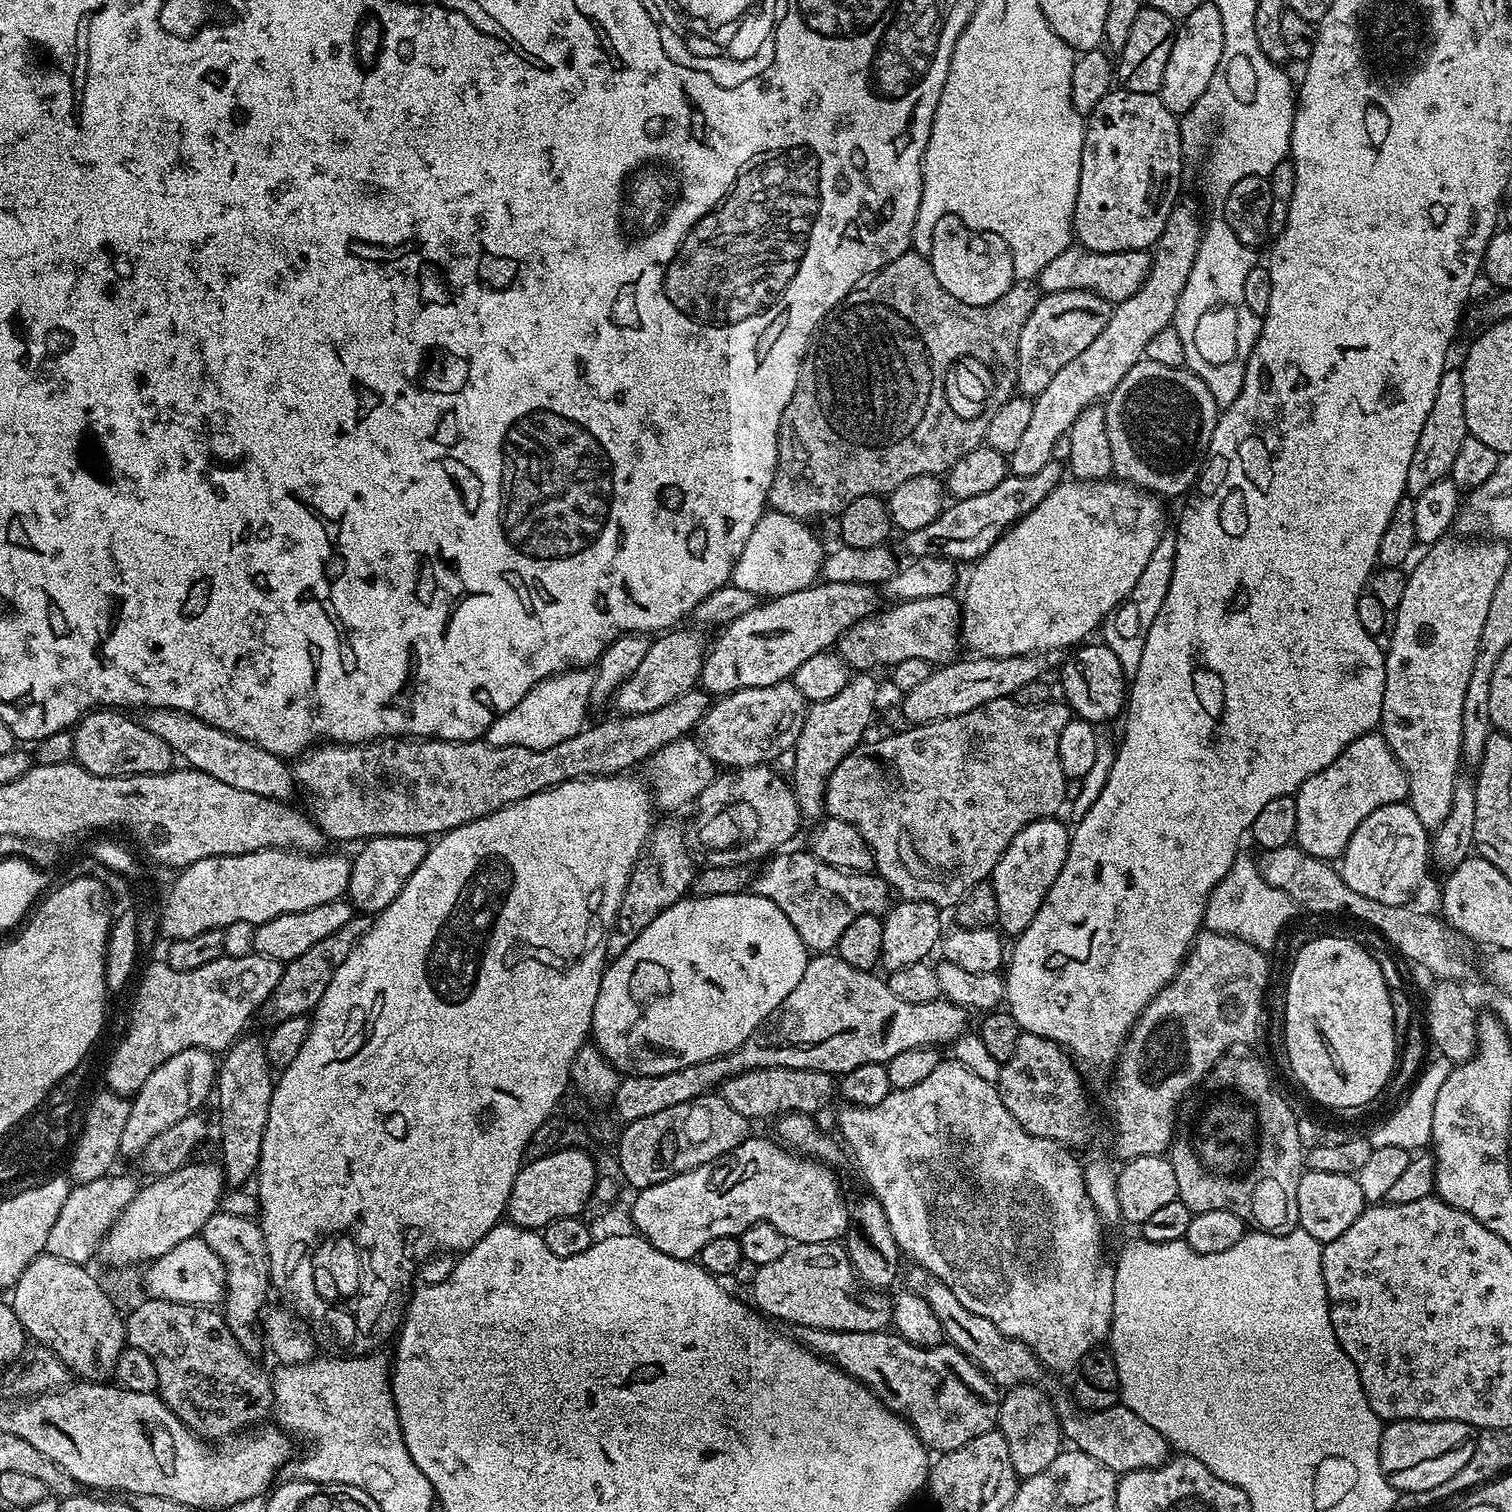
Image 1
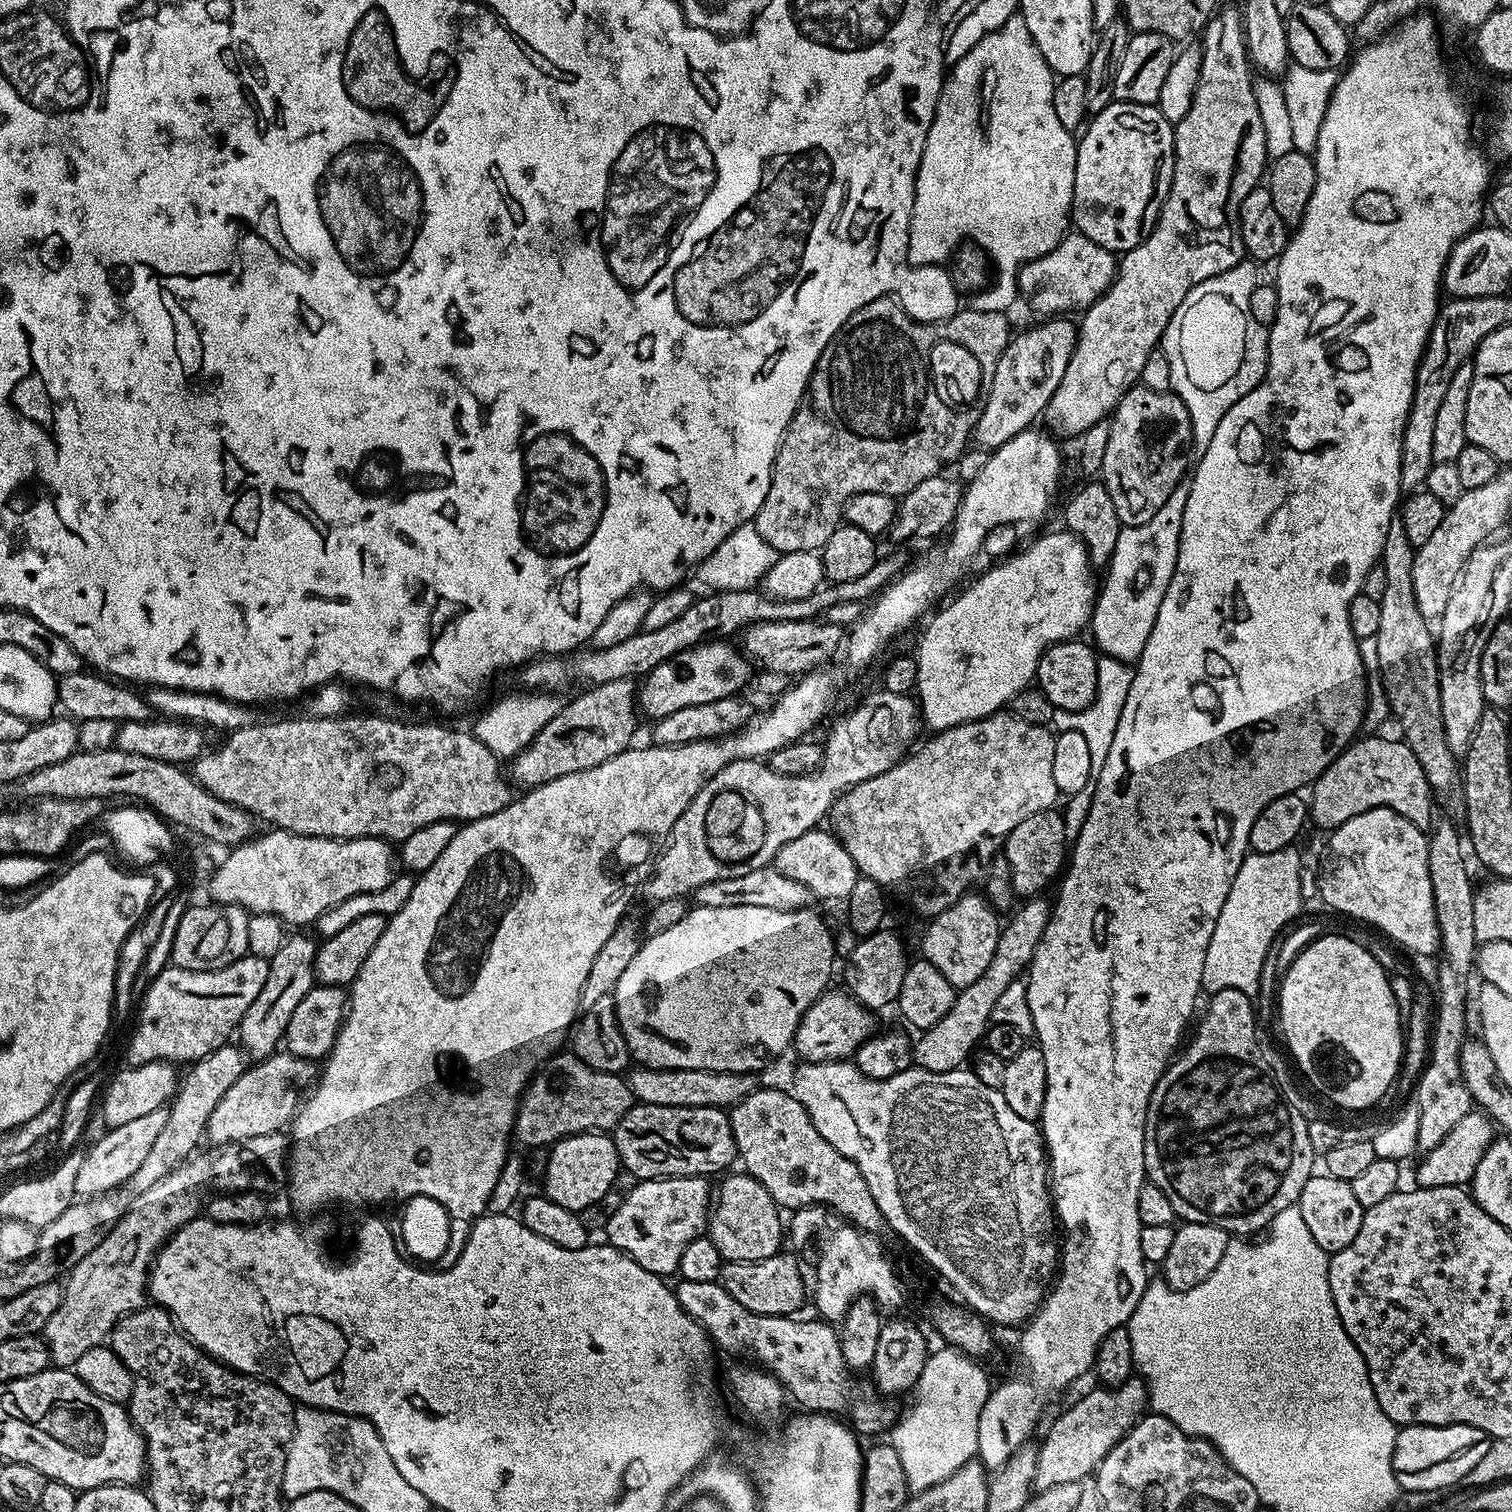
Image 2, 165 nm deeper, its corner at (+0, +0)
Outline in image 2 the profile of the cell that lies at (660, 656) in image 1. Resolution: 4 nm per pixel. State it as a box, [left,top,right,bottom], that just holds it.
[510,680,638,789]

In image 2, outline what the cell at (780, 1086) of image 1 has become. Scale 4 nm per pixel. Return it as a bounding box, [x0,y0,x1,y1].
[626,1066,758,1110]

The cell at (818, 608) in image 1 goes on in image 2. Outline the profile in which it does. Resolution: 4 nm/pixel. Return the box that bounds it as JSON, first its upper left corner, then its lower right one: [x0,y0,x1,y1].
[638,639,754,722]

